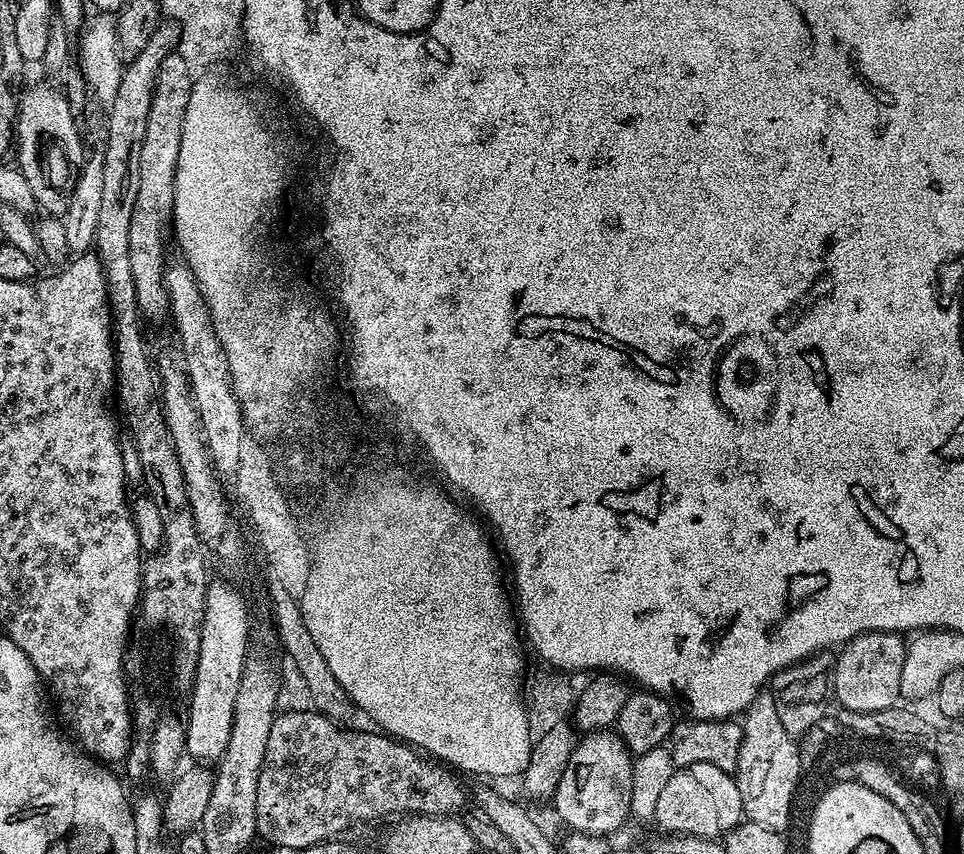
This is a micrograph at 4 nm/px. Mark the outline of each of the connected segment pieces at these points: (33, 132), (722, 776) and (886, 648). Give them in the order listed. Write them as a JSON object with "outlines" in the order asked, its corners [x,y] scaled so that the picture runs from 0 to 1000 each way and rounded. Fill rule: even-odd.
{"outlines":[[[[37,98],[27,104],[15,130],[15,180],[17,178],[21,186],[20,199],[30,213],[38,245],[54,255],[65,254],[73,241],[77,218],[89,186],[87,164],[83,160],[78,133],[67,109],[50,98]]],[[[717,895],[711,899],[701,899],[688,922],[678,960],[693,977],[747,981],[769,964],[771,956],[772,945],[762,912],[740,895]]],[[[896,740],[881,749],[870,763],[861,792],[861,806],[870,828],[892,834],[919,833],[935,819],[936,775],[940,775],[942,765],[935,741]]]]}

